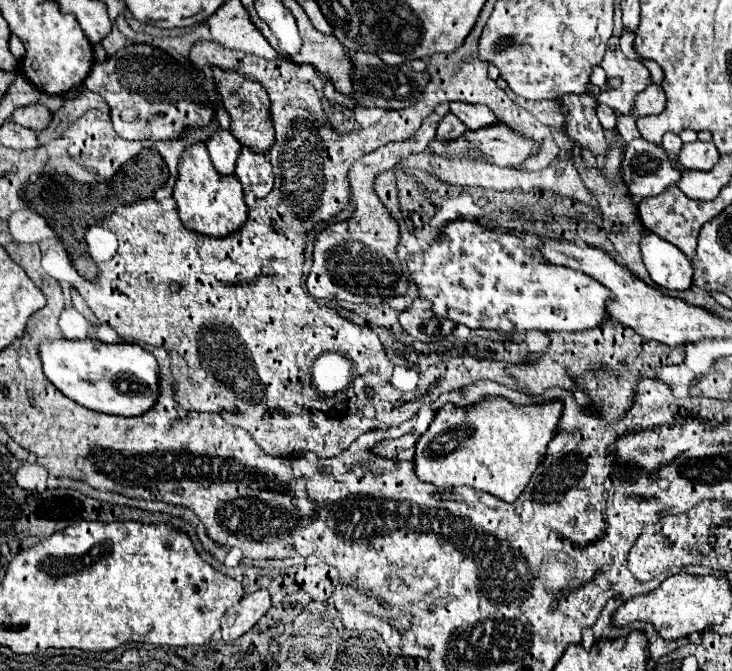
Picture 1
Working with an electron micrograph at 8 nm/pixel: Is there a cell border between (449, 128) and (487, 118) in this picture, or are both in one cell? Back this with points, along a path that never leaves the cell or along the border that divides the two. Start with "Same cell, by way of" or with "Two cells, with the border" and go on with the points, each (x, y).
Two cells, with the border (450, 112), (458, 116), (458, 118), (462, 120), (462, 122), (469, 128), (469, 131)

